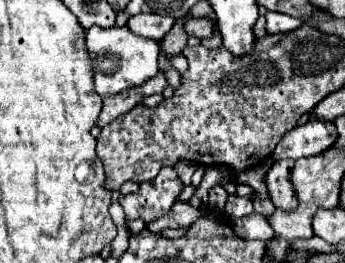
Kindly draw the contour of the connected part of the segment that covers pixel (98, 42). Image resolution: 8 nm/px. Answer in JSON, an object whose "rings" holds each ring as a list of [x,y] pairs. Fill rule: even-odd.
{"rings":[[[91,27],[87,31],[85,45],[87,45],[87,51],[93,59],[95,91],[101,97],[103,95],[117,95],[129,87],[139,87],[145,81],[149,81],[151,77],[155,77],[159,71],[159,67],[157,67],[159,43],[153,39],[139,37],[139,35],[131,33],[127,27],[121,27],[121,29],[117,29],[117,27],[109,27],[109,29]]]}

